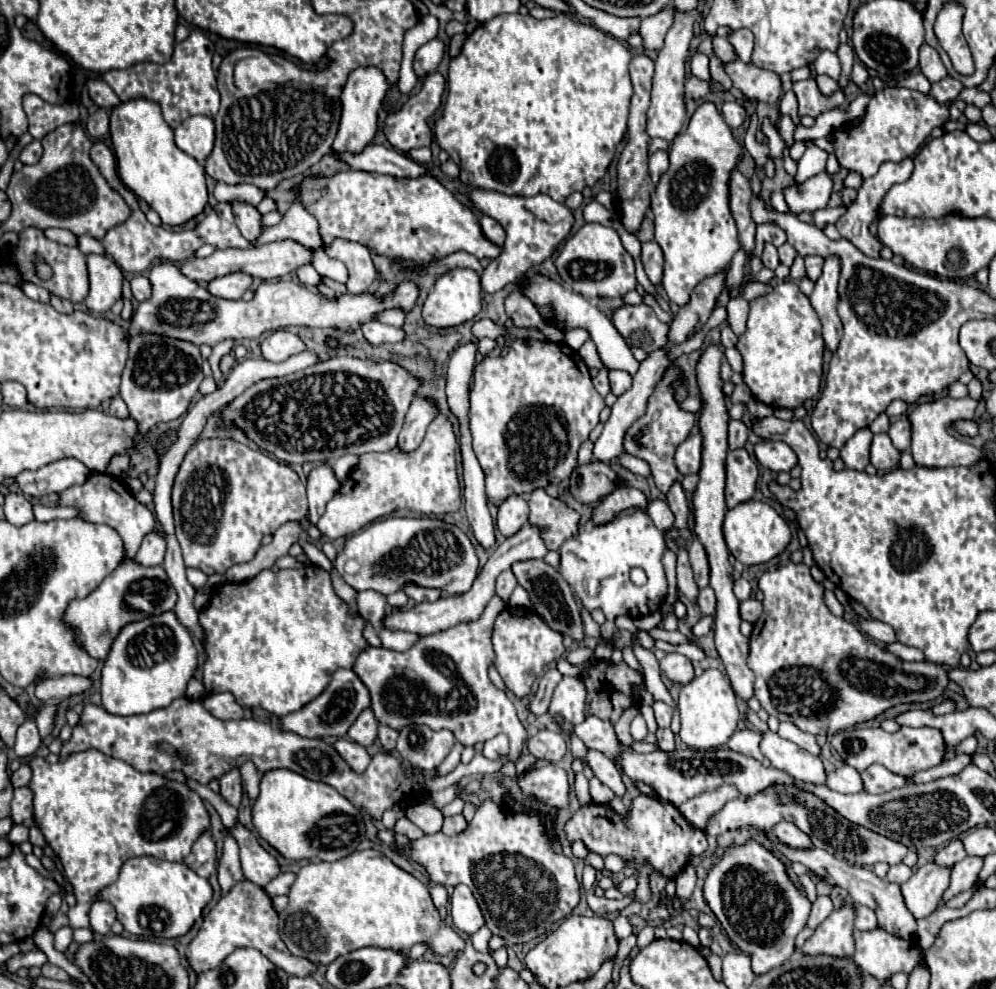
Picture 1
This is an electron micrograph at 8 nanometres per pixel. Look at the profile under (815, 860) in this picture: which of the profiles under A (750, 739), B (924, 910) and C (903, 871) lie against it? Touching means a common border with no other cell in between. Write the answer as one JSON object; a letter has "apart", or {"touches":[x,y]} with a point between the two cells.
{"A":"apart","B":{"touches":[906,904]},"C":{"touches":[892,882]}}

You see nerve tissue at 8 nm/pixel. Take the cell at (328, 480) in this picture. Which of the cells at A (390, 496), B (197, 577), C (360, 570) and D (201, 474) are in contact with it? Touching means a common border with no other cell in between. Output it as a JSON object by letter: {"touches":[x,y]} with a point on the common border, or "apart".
{"A":{"touches":[329,502]},"B":"apart","C":"apart","D":{"touches":[306,496]}}

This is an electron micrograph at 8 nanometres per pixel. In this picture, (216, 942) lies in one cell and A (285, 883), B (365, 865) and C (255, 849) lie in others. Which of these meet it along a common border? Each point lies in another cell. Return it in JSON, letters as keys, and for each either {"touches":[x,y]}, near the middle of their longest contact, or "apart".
{"A":{"touches":[266,893]},"B":{"touches":[286,945]},"C":{"touches":[253,883]}}

